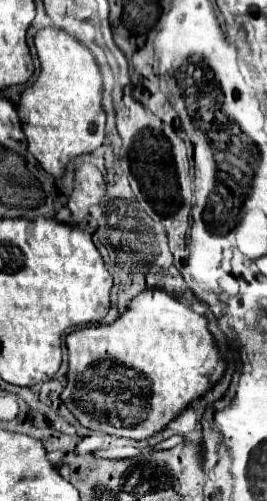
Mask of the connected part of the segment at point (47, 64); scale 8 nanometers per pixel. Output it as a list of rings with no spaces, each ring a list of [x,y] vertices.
[[[41,28],[33,36],[41,70],[37,78],[21,92],[17,114],[27,138],[27,150],[55,178],[63,176],[67,160],[93,152],[105,138],[105,112],[101,108],[103,78],[101,70],[81,42],[57,28]]]

